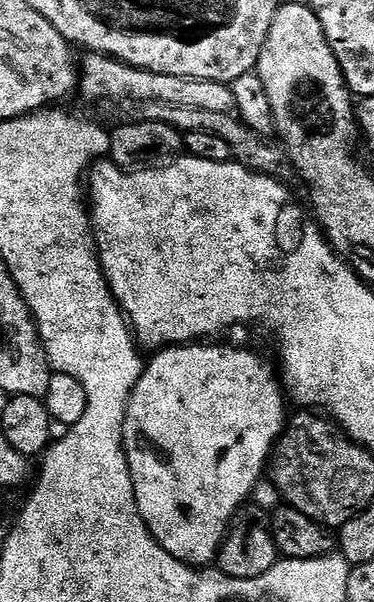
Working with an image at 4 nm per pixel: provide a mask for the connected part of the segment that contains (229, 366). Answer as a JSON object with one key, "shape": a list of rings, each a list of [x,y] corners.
{"shape":[[[193,341],[187,345],[169,345],[157,350],[151,360],[147,360],[140,379],[134,385],[132,396],[128,402],[128,412],[124,422],[124,452],[128,458],[128,468],[132,474],[132,485],[136,508],[142,517],[142,521],[148,527],[148,531],[170,553],[170,557],[183,563],[189,563],[191,567],[207,568],[217,562],[220,554],[220,545],[228,534],[230,524],[237,518],[240,506],[249,502],[252,490],[256,483],[260,482],[270,463],[272,448],[276,446],[276,440],[284,433],[286,419],[284,420],[284,403],[286,395],[278,382],[277,372],[260,355],[247,351],[244,347],[211,347],[208,341]]]}

